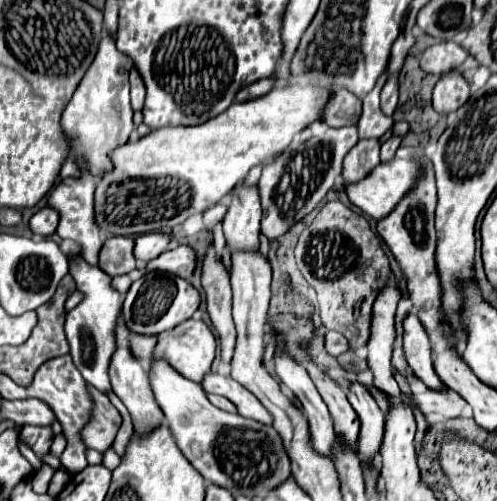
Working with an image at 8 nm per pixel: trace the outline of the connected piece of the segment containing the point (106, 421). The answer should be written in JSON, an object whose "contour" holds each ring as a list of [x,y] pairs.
{"contour":[[[88,387],[88,389],[94,397],[94,413],[92,413],[90,423],[82,431],[82,439],[90,449],[104,453],[106,449],[112,447],[114,437],[120,429],[122,417],[104,393],[98,393],[98,389],[94,387]]]}

